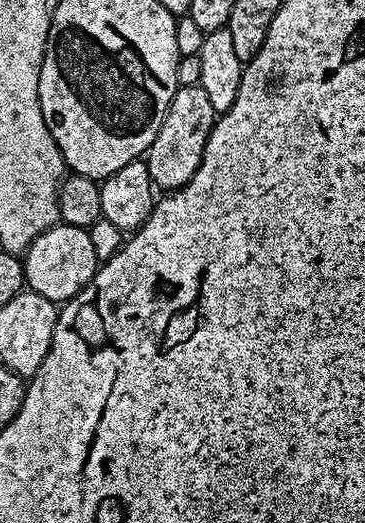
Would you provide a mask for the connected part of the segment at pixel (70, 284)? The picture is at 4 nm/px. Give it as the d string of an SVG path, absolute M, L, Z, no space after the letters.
M57 223L51 225L34 243L30 243L23 254L24 280L31 292L46 299L63 303L69 301L78 291L82 291L94 279L98 262L94 255L94 243L90 240L88 230Z

